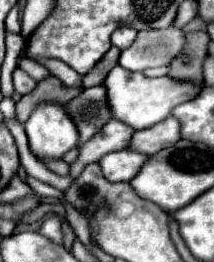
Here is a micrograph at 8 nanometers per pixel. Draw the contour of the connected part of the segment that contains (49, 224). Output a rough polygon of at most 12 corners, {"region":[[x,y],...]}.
{"region":[[47,216],[39,232],[49,240],[63,242],[61,222]]}

